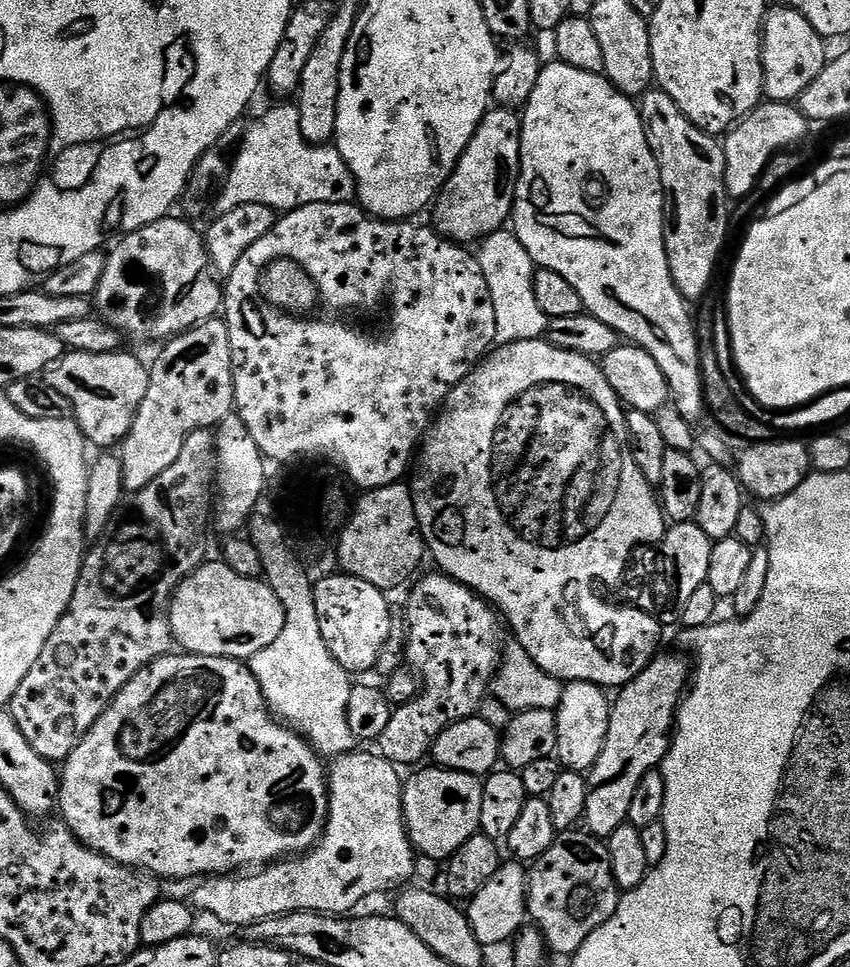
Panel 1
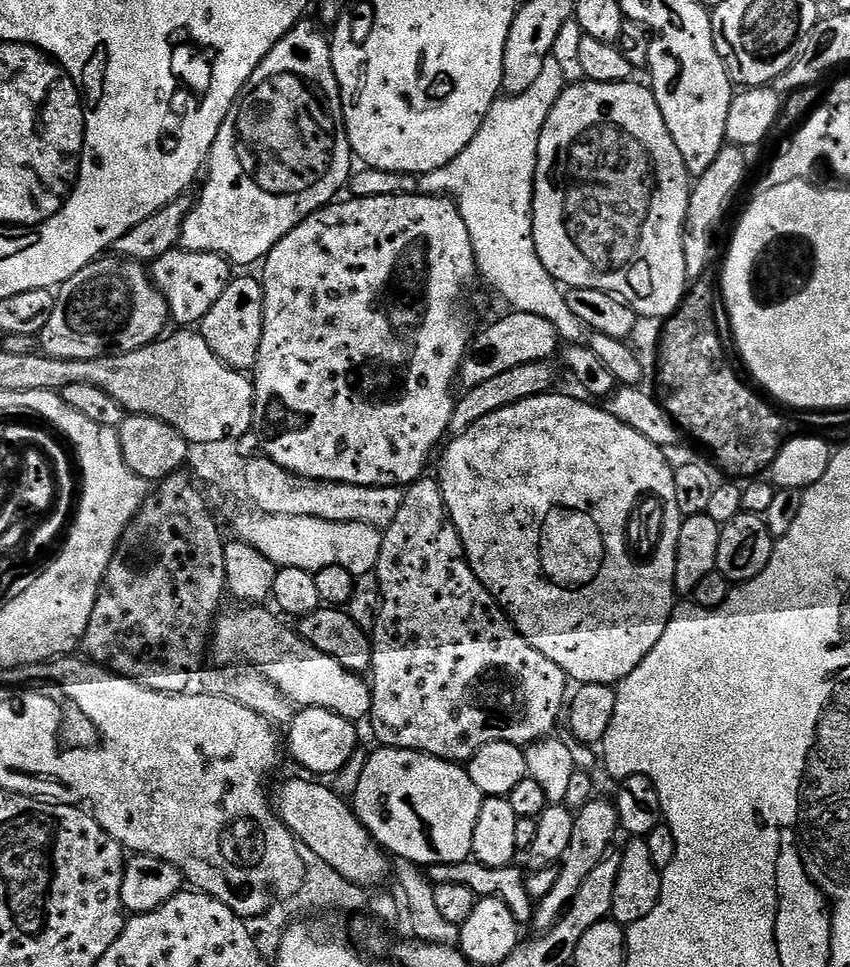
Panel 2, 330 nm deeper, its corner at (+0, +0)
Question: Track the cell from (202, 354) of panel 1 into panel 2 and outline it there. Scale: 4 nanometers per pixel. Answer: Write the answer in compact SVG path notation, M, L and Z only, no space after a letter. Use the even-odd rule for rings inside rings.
M240 276L229 280L222 298L214 302L210 314L202 318L198 331L206 338L206 346L218 354L223 364L235 372L251 373L256 366L258 346L262 342L262 322L264 321L264 285L252 276Z

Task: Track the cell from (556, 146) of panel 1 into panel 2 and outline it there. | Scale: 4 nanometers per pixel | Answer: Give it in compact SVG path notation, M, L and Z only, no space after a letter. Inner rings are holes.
M569 83L558 98L558 102L554 102L554 110L550 110L550 118L546 118L546 126L542 126L542 134L538 138L536 185L532 191L532 233L538 258L542 258L542 266L546 266L548 273L560 281L561 285L568 288L593 288L609 292L611 296L629 304L640 318L644 316L667 318L684 301L685 291L690 284L686 274L684 253L684 223L688 209L690 177L686 170L686 162L682 162L682 154L678 154L678 146L674 146L674 138L670 138L670 130L666 130L666 118L662 118L662 110L654 98L651 87L644 85L643 88L636 83Z

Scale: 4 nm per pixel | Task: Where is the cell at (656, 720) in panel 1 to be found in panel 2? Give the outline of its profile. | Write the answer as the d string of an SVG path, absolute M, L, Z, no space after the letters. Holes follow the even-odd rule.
M593 798L584 808L580 809L574 822L574 835L570 837L570 846L566 850L564 859L558 865L560 873L556 876L556 881L552 884L552 889L545 894L541 900L532 909L532 922L530 925L533 933L549 932L557 924L564 911L568 909L568 904L578 894L582 882L586 882L594 866L602 862L605 856L609 855L612 839L615 838L616 832L620 828L620 819L616 813L615 803L608 804L600 798Z

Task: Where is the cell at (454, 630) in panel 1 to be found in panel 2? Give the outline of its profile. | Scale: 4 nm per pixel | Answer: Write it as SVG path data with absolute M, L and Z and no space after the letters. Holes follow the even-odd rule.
M421 478L407 485L404 492L404 505L398 510L394 522L383 529L384 541L378 554L376 576L380 579L381 602L380 615L376 620L375 628L370 632L372 637L372 666L370 669L370 687L372 689L372 714L370 725L376 735L376 744L386 748L405 748L415 752L424 752L428 756L437 756L440 760L453 762L467 762L482 746L490 742L506 742L527 746L551 737L556 723L561 723L562 713L566 708L566 701L570 696L570 681L562 666L550 662L546 654L538 654L526 638L512 625L512 619L500 609L498 602L488 593L486 586L478 582L474 570L470 570L468 561L464 559L464 547L460 541L458 530L450 518L444 505L439 479Z

